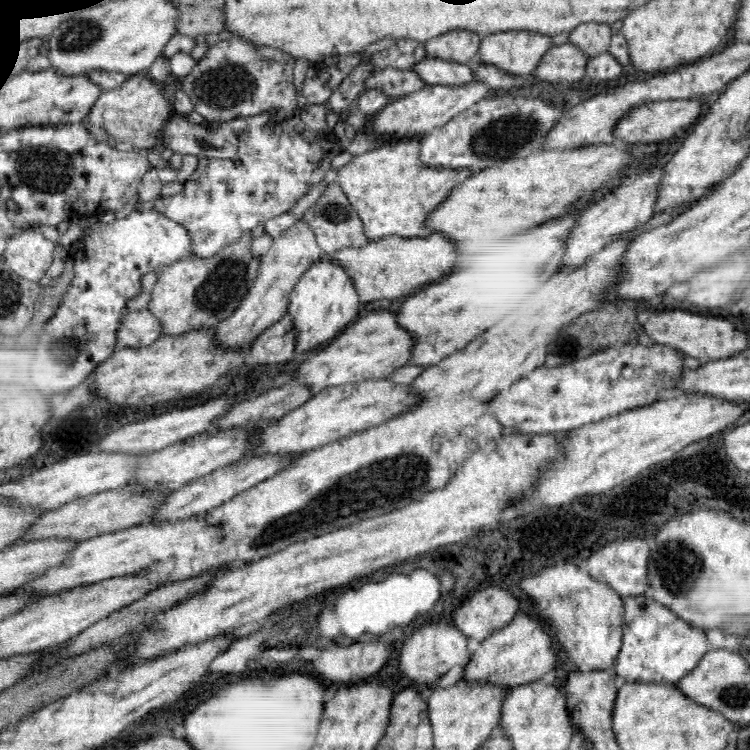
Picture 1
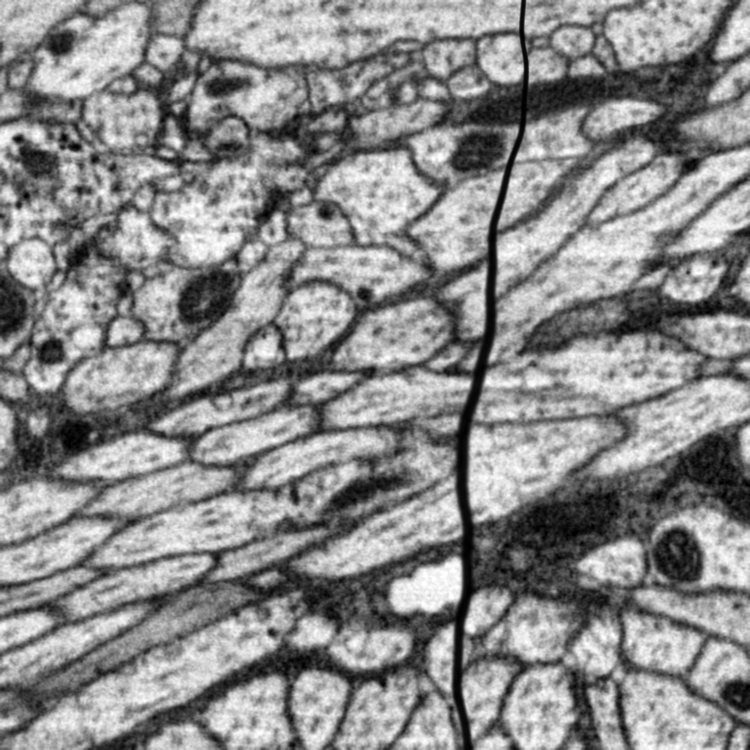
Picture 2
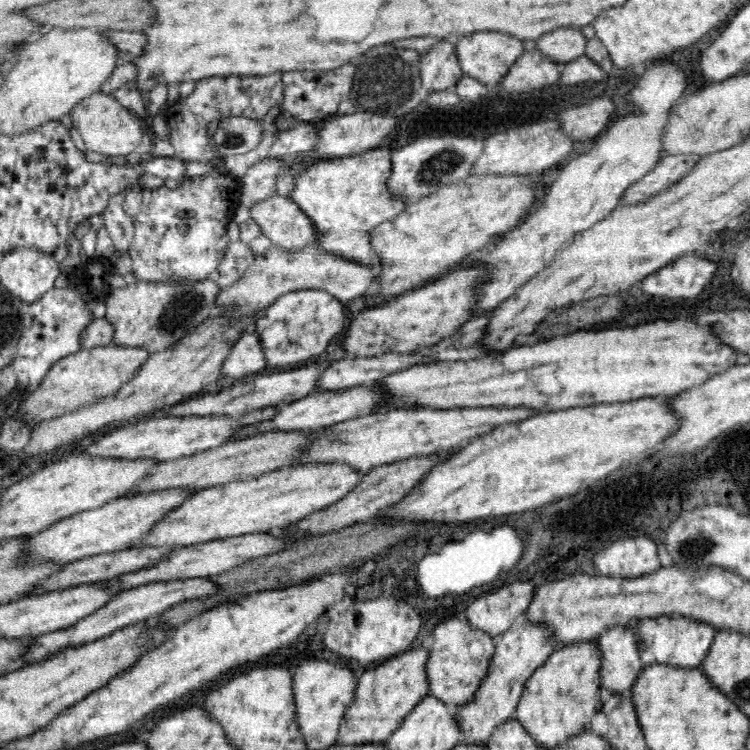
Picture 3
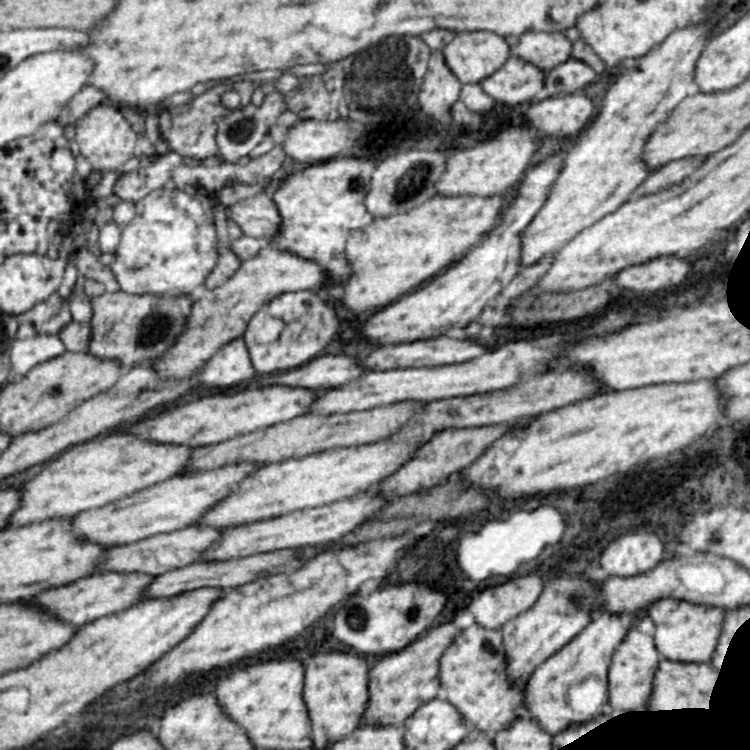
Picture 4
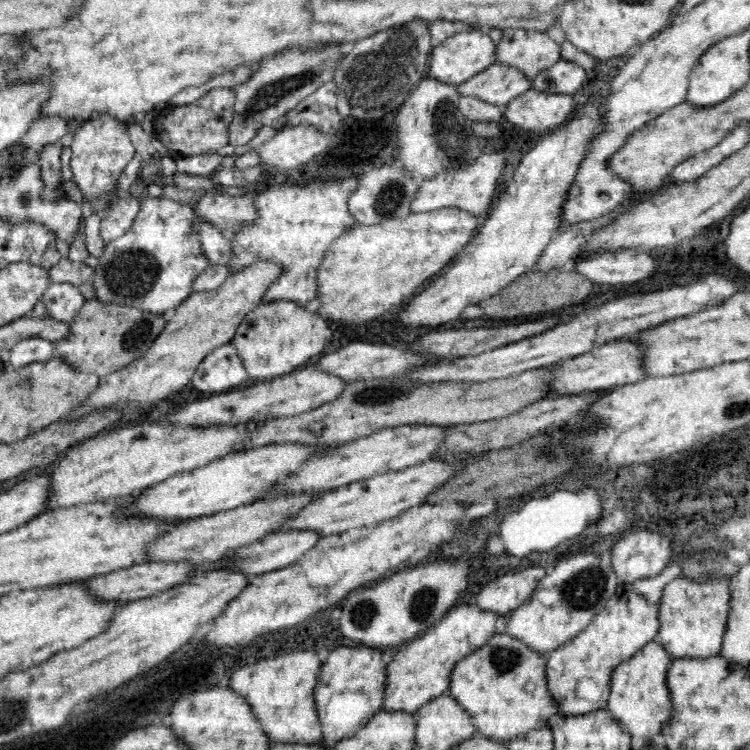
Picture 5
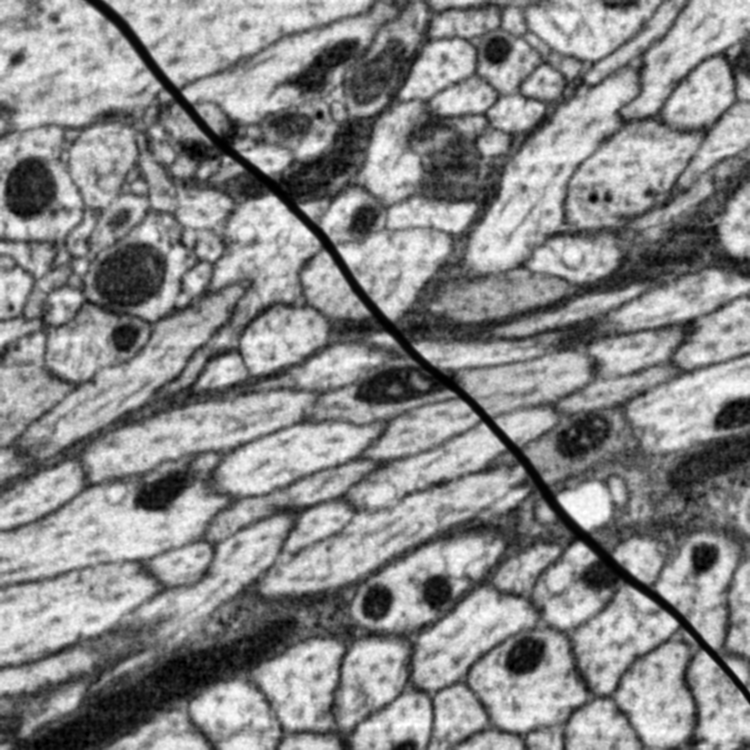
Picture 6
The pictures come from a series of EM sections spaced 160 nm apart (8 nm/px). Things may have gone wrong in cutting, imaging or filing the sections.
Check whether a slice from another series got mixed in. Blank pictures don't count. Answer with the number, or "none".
none

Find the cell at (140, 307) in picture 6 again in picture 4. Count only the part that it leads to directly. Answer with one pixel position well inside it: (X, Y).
(171, 247)

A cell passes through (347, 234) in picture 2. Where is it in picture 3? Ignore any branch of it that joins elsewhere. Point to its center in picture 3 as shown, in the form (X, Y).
(288, 227)

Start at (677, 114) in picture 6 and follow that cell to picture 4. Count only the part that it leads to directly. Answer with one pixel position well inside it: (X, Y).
(728, 60)

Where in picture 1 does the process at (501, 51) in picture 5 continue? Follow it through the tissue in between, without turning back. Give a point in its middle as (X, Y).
(595, 38)

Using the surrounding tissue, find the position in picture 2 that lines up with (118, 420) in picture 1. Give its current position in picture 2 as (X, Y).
(122, 420)

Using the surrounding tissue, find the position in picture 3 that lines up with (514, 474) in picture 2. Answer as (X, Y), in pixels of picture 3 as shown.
(528, 475)

